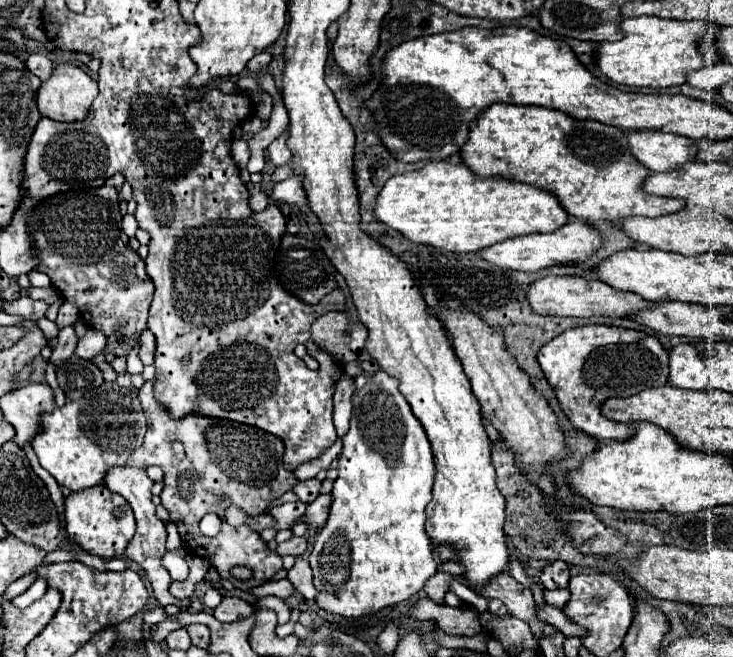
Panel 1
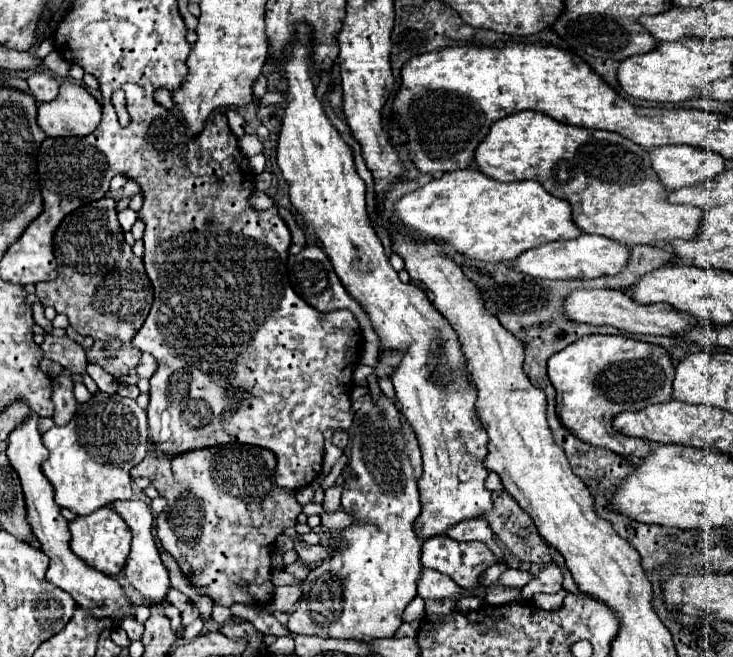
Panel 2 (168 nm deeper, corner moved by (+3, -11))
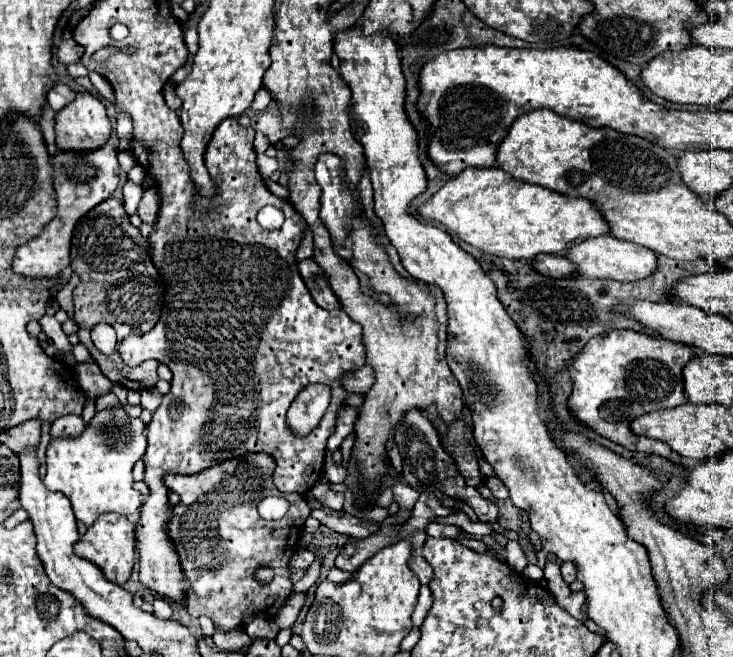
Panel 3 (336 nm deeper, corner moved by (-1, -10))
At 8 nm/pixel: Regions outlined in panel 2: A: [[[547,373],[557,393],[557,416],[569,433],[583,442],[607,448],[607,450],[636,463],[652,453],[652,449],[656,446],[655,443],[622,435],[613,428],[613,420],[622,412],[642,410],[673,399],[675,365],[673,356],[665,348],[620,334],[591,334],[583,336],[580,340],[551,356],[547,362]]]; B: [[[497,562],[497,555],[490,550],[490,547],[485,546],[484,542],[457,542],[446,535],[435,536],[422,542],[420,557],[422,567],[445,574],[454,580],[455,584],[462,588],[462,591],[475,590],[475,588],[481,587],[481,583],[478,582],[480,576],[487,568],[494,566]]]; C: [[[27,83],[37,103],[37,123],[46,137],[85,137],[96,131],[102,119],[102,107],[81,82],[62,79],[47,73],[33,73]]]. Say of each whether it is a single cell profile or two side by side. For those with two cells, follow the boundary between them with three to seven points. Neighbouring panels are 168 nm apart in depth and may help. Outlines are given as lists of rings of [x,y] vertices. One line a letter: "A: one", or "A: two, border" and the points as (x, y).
A: one
B: one
C: two, border (61, 80), (55, 97), (37, 105)

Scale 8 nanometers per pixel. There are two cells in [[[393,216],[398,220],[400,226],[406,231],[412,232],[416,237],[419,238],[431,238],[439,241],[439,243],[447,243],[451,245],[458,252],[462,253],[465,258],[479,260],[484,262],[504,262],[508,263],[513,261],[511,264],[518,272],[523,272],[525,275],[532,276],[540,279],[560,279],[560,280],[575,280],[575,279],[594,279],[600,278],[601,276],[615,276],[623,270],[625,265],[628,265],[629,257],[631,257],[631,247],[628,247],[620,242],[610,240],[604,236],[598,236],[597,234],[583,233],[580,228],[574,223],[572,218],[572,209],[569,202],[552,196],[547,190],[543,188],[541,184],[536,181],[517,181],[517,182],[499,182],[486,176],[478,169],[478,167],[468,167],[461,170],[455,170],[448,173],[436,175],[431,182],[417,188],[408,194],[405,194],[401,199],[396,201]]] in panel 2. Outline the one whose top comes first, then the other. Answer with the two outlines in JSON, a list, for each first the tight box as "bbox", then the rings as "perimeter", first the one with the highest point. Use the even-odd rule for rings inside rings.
[{"bbox":[393,166,583,263],"perimeter":[[[476,166],[436,175],[431,182],[396,201],[393,216],[400,226],[416,237],[447,243],[465,258],[492,263],[508,263],[532,248],[572,240],[583,233],[574,223],[570,203],[552,196],[538,182],[499,182],[483,174]]]},{"bbox":[512,233,631,279],"perimeter":[[[582,233],[572,240],[550,242],[532,248],[517,256],[512,267],[525,275],[540,279],[594,279],[601,276],[615,276],[628,265],[631,247],[597,234]]]}]

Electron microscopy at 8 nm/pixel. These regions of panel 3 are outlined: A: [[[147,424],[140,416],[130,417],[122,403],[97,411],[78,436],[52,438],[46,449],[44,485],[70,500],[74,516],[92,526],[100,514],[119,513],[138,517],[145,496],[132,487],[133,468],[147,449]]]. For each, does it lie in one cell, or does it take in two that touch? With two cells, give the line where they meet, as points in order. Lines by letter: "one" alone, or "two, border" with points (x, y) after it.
A: one

